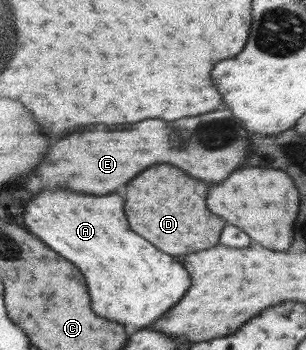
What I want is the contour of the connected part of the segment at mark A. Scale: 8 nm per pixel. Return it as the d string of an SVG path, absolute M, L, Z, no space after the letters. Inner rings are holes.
M62 188L42 190L23 206L25 226L42 242L46 242L50 248L54 248L58 254L62 254L66 260L78 266L78 270L86 276L86 286L92 298L92 310L96 314L136 328L146 328L150 322L160 318L166 310L170 310L170 307L186 294L186 290L192 284L188 272L182 268L180 262L176 262L170 254L162 254L158 248L154 248L150 242L146 242L142 236L134 234L128 228L122 206L124 206L124 198L118 194L88 196L88 194L70 192Z

